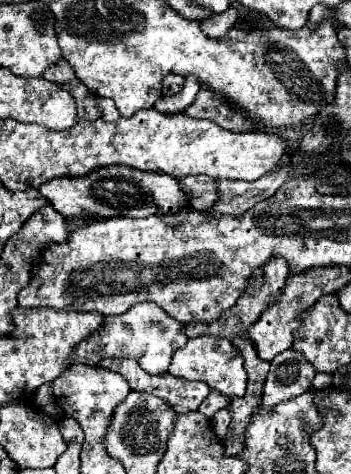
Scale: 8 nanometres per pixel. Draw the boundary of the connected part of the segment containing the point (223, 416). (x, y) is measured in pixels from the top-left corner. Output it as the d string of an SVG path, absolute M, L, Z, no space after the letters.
M223 408L219 410L215 416L213 416L213 426L215 426L215 432L219 438L223 438L227 434L227 428L229 428L229 422L231 422L231 416L229 412Z

